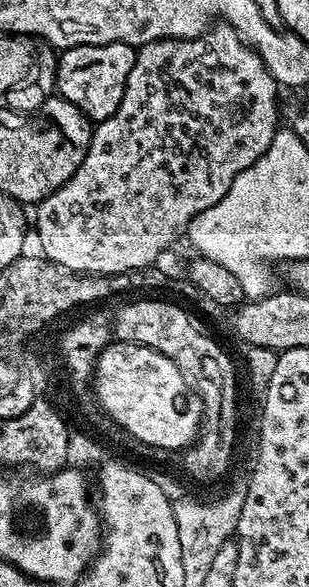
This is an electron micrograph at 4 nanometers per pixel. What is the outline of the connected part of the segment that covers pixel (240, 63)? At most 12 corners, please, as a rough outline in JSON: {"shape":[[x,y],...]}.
{"shape":[[221,21],[136,48],[40,254],[144,271],[271,145]]}

